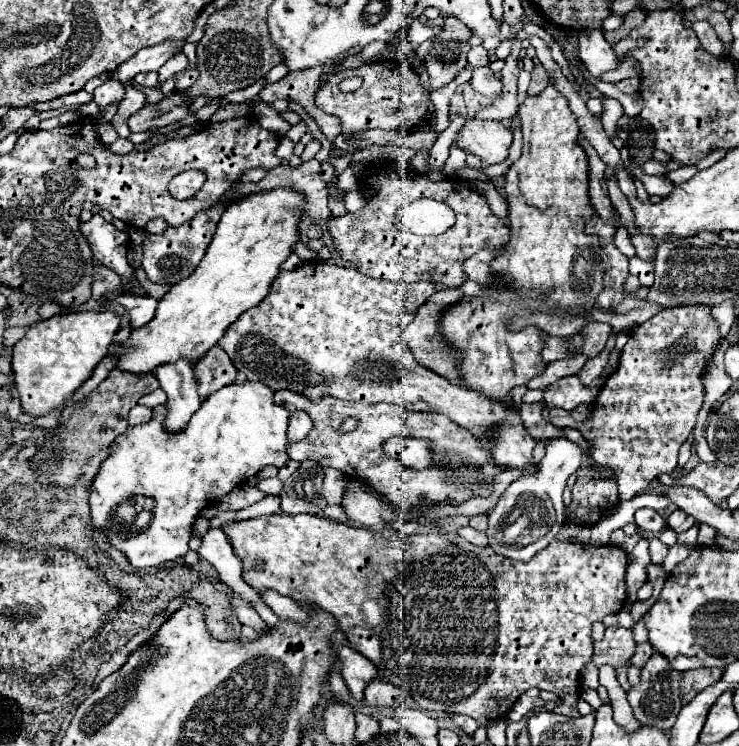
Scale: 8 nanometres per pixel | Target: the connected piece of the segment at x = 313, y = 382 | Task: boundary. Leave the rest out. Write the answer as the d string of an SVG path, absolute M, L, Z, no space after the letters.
M303 262L295 270L281 272L275 284L271 286L269 296L259 306L245 310L239 316L239 320L235 320L225 330L217 346L221 346L227 352L237 372L241 372L249 380L265 382L273 390L289 388L315 398L331 394L337 398L367 402L367 404L391 402L407 410L441 412L449 416L453 422L457 422L459 426L467 428L475 438L487 438L489 432L485 432L485 428L489 428L489 424L499 424L497 432L491 434L493 460L505 470L519 470L523 476L535 474L537 470L537 464L533 462L535 438L523 426L519 412L522 403L529 404L543 400L543 391L528 390L520 404L507 407L501 402L485 398L479 392L465 390L459 384L451 384L439 374L419 366L413 360L409 346L401 340L401 328L405 328L415 318L417 308L423 302L427 302L433 292L435 292L435 286L431 282L413 282L413 284L387 282L387 280L367 278L365 274L359 274L353 266L335 266L327 262Z

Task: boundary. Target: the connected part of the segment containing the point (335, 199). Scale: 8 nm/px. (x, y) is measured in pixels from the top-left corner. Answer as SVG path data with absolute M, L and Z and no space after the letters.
M331 184L331 192L329 192L329 208L331 208L331 212L333 212L333 216L343 216L347 210L345 210L345 206L343 206L343 200L341 200L341 190L337 190L335 188L335 184Z

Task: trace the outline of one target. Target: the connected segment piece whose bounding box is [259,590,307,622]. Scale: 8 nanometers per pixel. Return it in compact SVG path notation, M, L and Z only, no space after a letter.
M263 590L259 594L259 598L273 610L275 616L283 618L283 620L297 620L297 622L305 622L307 620L307 612L291 598L277 594L275 590Z

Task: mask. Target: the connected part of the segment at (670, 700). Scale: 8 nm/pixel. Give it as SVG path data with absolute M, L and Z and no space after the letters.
M653 652L653 656L649 658L649 662L643 666L641 670L641 682L637 686L633 686L633 690L627 692L627 700L633 708L633 714L639 722L649 724L649 726L657 726L661 730L671 730L671 726L677 720L677 714L681 710L681 700L679 700L679 680L681 674L679 670L671 670L667 666L667 658L663 658L663 654Z

